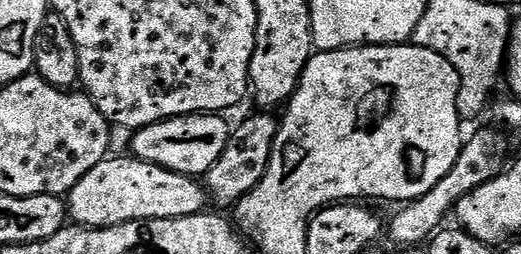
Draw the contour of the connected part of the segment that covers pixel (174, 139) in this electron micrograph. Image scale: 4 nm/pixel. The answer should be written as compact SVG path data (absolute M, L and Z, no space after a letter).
M199 114L196 116L177 116L171 120L162 120L159 124L149 124L147 128L137 129L134 133L132 152L144 162L164 166L173 172L195 178L205 177L210 167L218 161L220 154L228 146L231 125L222 121L218 114Z

